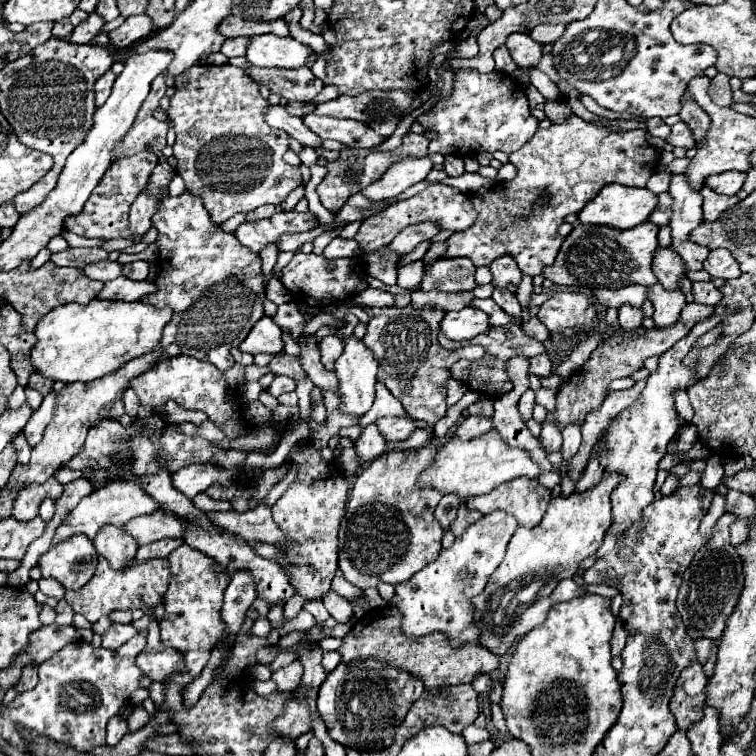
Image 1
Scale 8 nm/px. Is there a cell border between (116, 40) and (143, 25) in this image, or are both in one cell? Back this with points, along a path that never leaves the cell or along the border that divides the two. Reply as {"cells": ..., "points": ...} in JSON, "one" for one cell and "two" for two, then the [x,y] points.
{"cells":"one","points":[[122,31]]}

